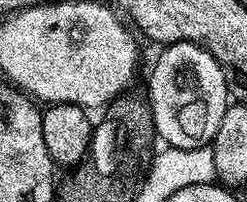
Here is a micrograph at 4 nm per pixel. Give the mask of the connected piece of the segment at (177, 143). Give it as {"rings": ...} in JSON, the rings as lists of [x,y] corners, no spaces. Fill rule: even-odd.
{"rings":[[[189,41],[169,45],[148,77],[146,96],[152,102],[156,136],[165,146],[202,148],[211,146],[218,123],[228,110],[230,94],[222,67],[204,48]]]}

